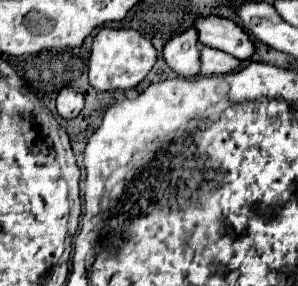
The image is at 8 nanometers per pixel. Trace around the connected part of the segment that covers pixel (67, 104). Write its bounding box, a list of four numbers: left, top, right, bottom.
[57,88,83,118]

